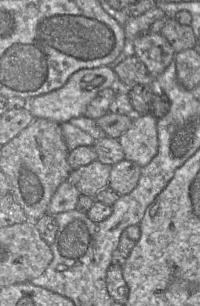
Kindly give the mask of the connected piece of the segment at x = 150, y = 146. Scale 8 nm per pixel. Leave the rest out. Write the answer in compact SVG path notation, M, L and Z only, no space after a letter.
M150 113L134 115L134 120L119 138L124 151L124 159L144 167L158 151L157 118Z

